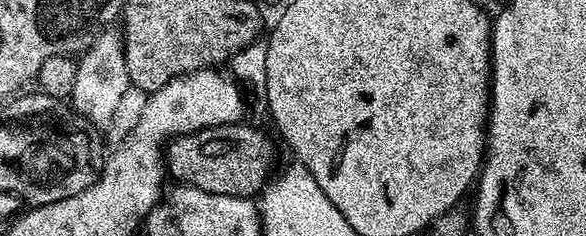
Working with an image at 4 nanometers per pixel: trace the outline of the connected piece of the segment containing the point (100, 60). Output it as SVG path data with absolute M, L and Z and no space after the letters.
M108 28L99 33L88 50L78 55L76 79L69 95L76 115L82 116L92 127L100 128L115 118L127 90L132 89L123 55L123 36L118 29Z

